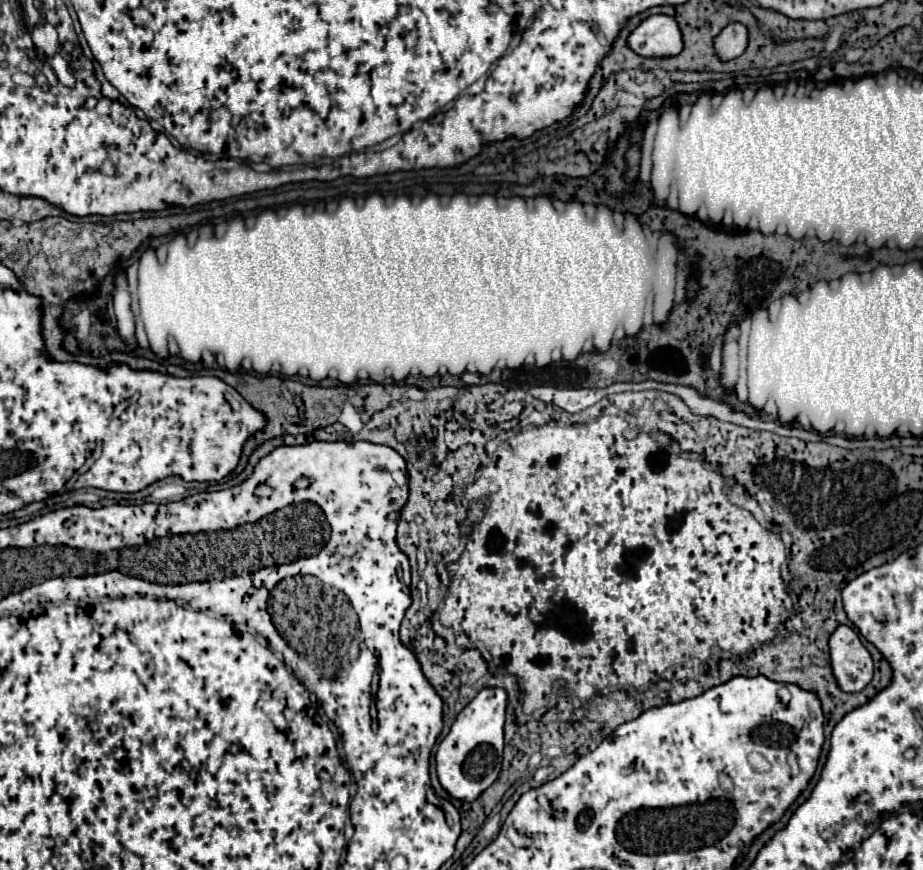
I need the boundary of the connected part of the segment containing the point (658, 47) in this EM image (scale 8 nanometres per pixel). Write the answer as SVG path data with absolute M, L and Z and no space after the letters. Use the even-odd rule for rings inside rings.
M672 16L646 18L628 38L630 48L646 58L678 56L684 48L682 30Z

